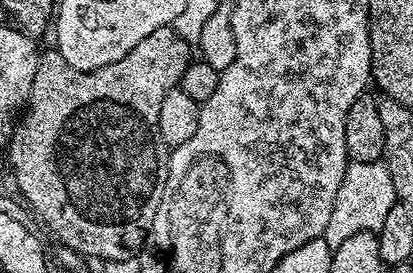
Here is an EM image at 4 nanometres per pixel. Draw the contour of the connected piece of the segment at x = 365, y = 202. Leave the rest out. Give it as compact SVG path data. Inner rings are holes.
M350 162L344 171L339 191L336 192L335 205L332 207L331 217L322 236L330 248L334 249L349 239L351 235L367 232L377 232L387 217L387 212L397 204L394 184L390 172L384 162L371 163Z

